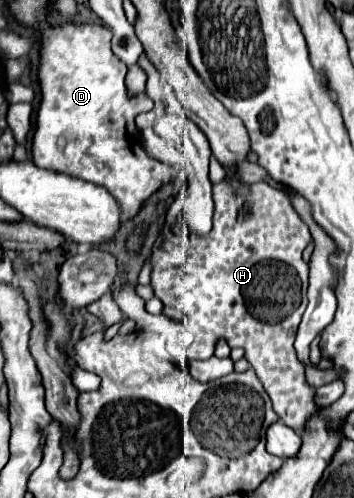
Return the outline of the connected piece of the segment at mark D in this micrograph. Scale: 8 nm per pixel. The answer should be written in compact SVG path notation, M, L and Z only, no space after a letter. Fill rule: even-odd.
M58 25L44 33L42 59L38 69L42 103L36 119L36 133L32 141L32 161L48 171L78 177L106 187L120 203L122 217L132 219L142 201L156 193L160 187L172 183L180 169L158 159L152 159L142 145L142 135L134 123L134 117L154 107L154 101L146 95L130 95L124 83L126 65L110 51L110 31L102 25Z

